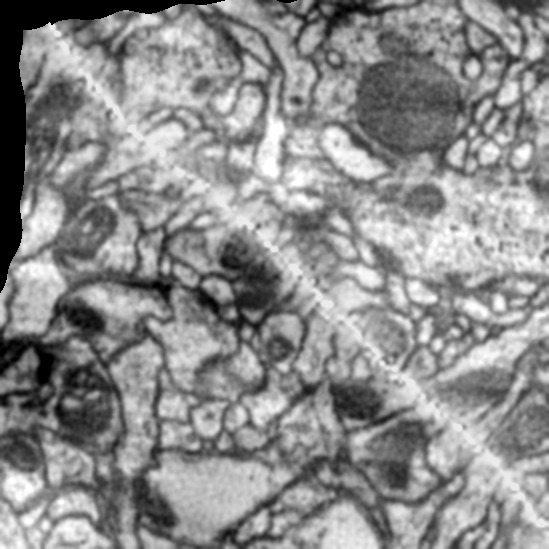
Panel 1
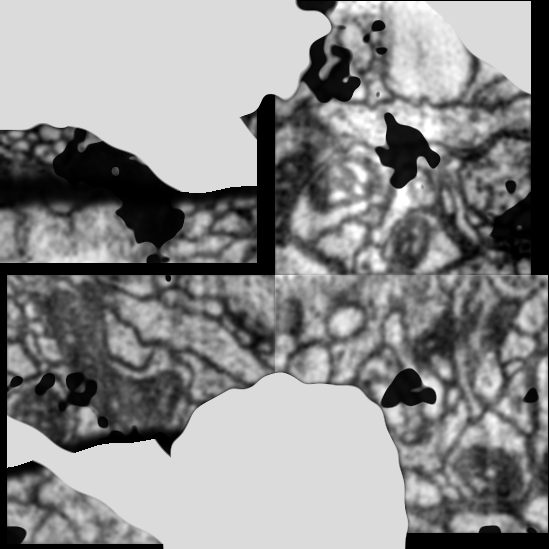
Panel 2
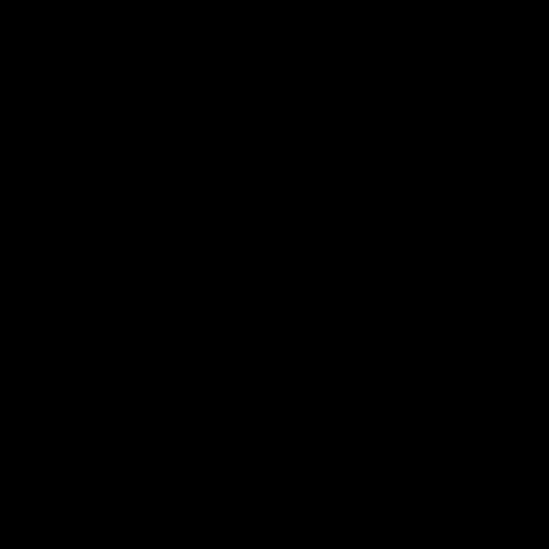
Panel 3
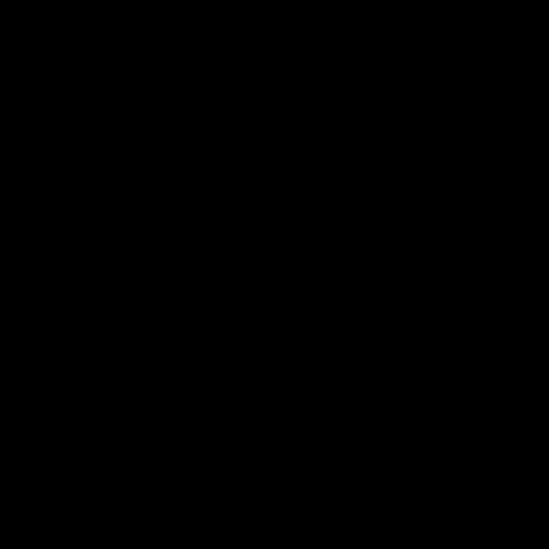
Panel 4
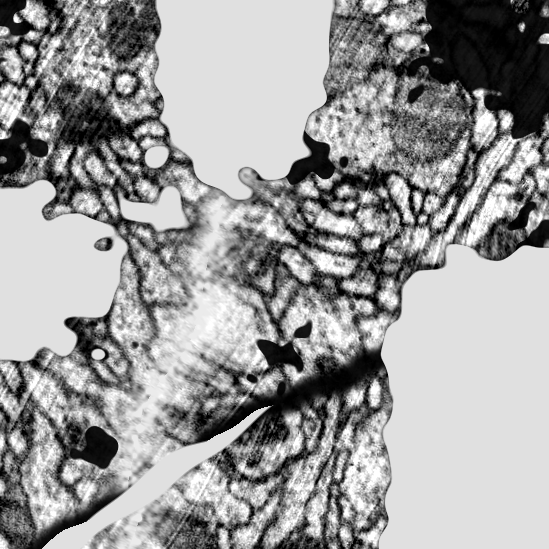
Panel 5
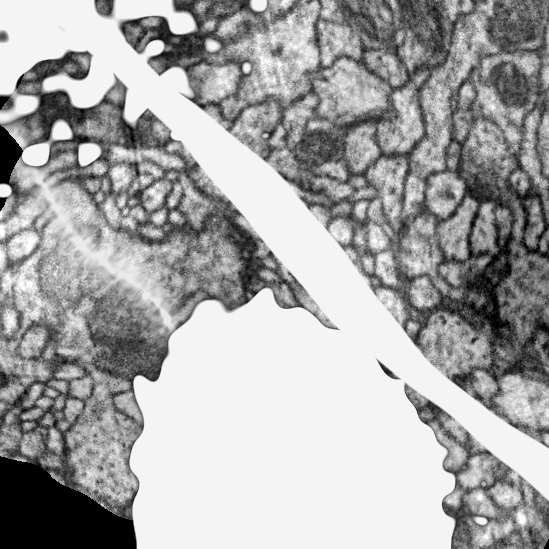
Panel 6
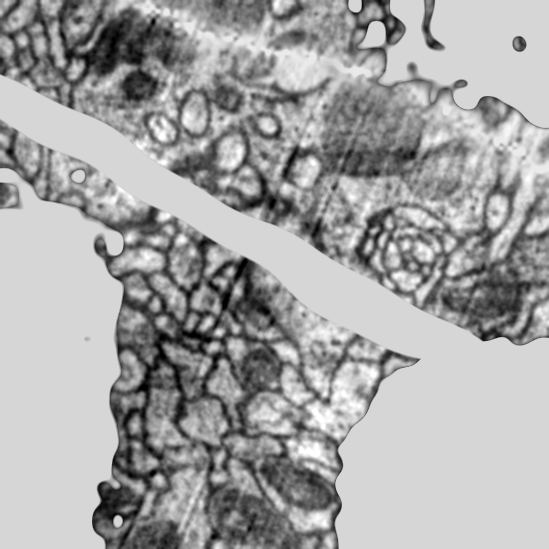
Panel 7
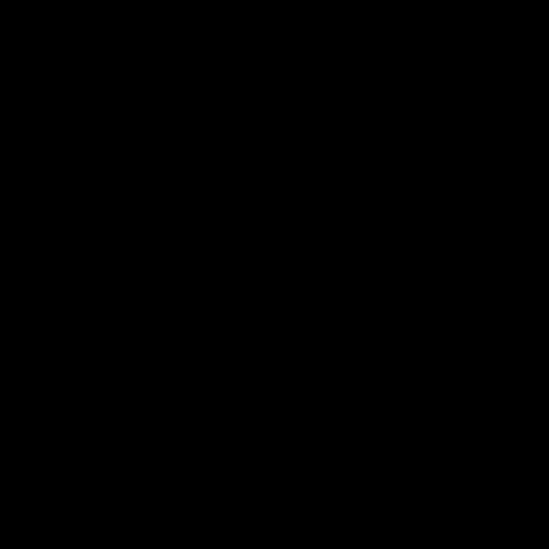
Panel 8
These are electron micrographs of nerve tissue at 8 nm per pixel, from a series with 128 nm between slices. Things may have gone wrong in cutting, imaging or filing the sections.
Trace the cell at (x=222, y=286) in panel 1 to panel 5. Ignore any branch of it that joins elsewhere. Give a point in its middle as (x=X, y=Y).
(x=88, y=204)

